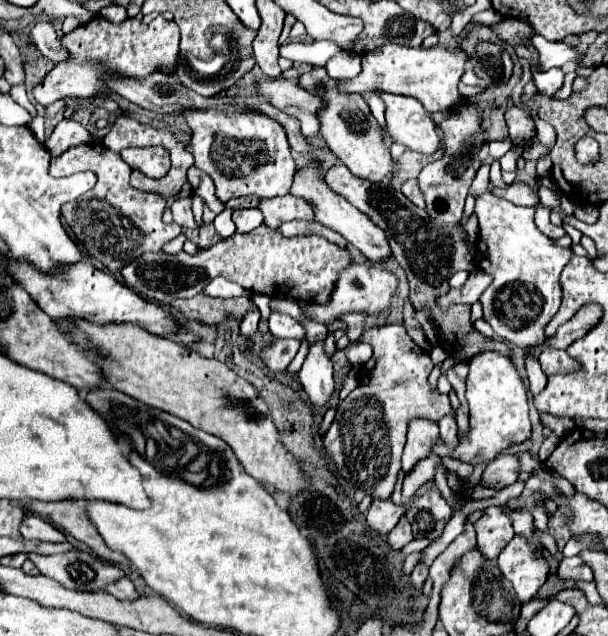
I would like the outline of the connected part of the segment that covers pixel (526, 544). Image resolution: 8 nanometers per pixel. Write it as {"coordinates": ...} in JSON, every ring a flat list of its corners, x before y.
{"coordinates":[[515,535,499,555,499,569,503,577,513,583,521,603,531,601,539,587,547,581,549,565,541,555,535,555,535,547,535,541]]}

